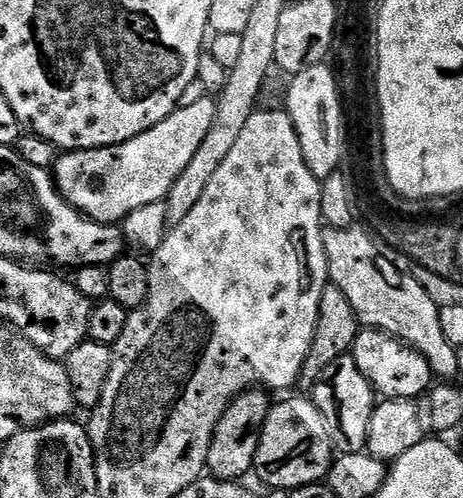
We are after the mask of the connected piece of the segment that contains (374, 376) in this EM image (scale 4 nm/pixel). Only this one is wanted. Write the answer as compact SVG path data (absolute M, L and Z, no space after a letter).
M361 330L356 338L354 358L377 392L390 399L420 399L429 394L434 383L432 362L423 351L387 331Z

